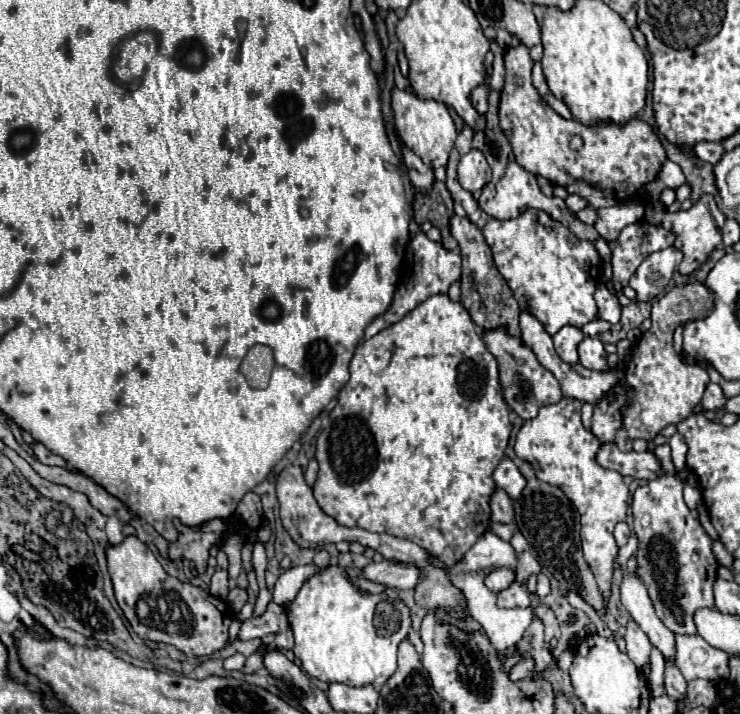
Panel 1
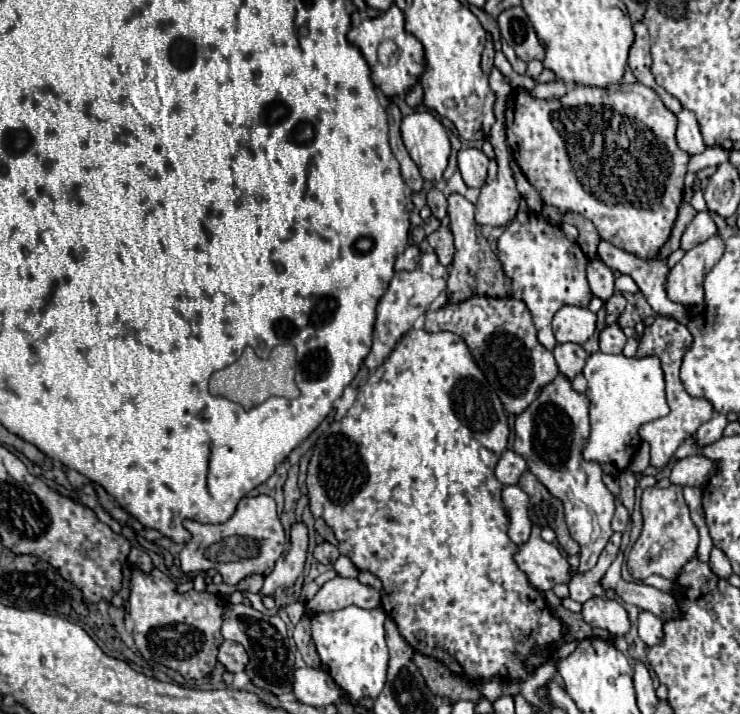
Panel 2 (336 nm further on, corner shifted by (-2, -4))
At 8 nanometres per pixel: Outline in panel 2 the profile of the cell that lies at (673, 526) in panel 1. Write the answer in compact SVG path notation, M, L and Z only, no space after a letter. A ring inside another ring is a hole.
M668 486L668 488L646 488L642 494L642 516L644 528L640 538L630 550L628 556L628 570L634 580L646 580L652 574L658 574L668 580L676 580L684 566L694 560L698 550L698 528L690 518L688 506L682 496L682 486Z

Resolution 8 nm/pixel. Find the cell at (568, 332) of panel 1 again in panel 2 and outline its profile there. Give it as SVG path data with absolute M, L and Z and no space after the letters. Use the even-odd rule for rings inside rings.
M564 306L556 312L552 328L558 344L584 344L596 330L596 314L592 314L588 308Z

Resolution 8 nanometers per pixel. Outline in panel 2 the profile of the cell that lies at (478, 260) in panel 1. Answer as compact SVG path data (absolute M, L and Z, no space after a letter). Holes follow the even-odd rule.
M450 194L448 198L448 218L450 230L454 234L456 254L452 262L452 272L448 278L446 294L452 304L468 300L468 296L492 296L492 298L510 298L510 280L504 276L502 264L498 262L496 254L492 252L488 240L482 236L480 224L474 220L474 204L470 204L460 194Z

